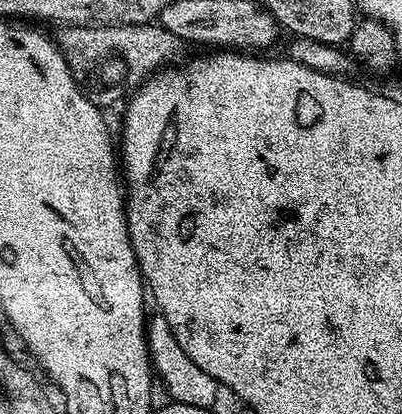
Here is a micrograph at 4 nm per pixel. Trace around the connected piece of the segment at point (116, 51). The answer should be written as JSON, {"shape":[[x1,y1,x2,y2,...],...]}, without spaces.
{"shape":[[158,24,64,26,58,32,57,45,65,56,65,64,69,64,73,80,83,95,100,108,108,108,114,102,122,103,152,74,178,63,184,57,184,42]]}

